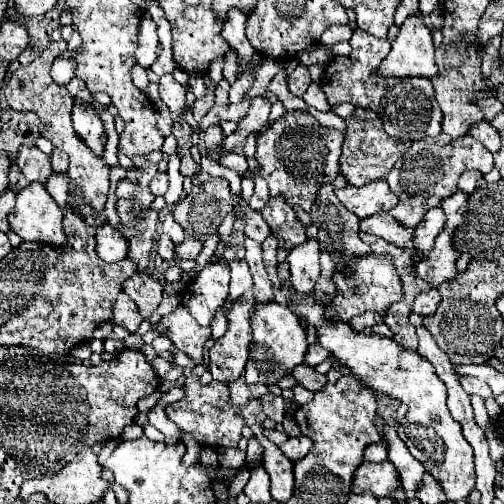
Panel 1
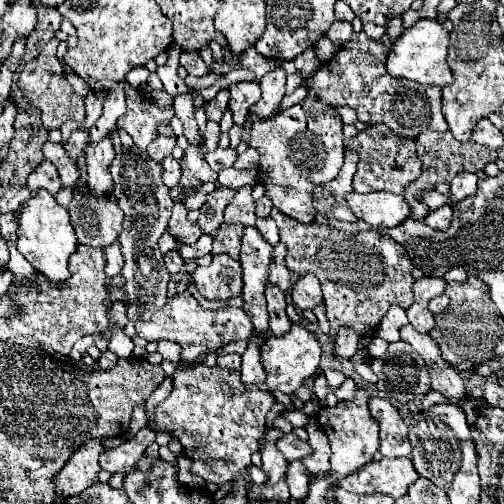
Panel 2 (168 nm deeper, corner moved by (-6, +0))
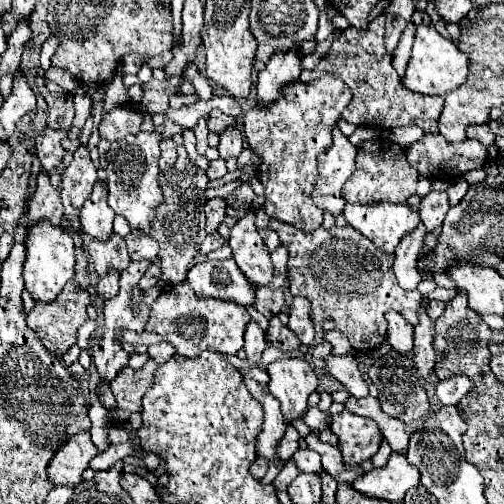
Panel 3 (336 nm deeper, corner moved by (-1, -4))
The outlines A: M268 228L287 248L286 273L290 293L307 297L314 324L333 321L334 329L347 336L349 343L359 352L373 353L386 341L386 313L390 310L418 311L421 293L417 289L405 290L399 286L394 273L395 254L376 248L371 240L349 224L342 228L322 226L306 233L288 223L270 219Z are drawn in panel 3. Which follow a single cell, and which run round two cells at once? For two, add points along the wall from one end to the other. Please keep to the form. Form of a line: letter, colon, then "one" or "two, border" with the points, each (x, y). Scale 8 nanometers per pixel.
A: one

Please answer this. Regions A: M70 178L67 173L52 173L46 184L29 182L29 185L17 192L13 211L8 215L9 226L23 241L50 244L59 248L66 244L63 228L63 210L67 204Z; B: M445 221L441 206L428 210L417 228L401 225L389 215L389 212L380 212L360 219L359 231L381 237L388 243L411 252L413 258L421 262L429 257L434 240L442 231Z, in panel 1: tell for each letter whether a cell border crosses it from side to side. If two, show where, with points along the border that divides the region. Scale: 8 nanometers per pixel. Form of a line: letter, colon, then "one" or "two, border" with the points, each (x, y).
A: two, border (45, 184), (44, 186), (49, 195), (63, 209)
B: two, border (415, 228), (412, 246), (416, 253), (416, 258)

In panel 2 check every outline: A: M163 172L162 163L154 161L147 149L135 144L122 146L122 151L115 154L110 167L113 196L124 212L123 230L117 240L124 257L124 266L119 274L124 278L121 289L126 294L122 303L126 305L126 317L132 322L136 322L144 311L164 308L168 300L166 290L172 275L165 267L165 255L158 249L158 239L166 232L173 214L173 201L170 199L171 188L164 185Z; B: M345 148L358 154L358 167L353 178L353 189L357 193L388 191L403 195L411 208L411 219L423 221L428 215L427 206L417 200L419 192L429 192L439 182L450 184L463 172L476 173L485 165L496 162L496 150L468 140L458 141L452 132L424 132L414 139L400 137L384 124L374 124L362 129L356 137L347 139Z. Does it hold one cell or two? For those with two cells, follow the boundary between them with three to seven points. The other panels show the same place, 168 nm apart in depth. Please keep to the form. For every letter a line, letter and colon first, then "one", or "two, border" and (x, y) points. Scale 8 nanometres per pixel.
A: one
B: two, border (414, 139), (415, 152), (421, 162), (421, 172), (403, 191), (403, 194)

